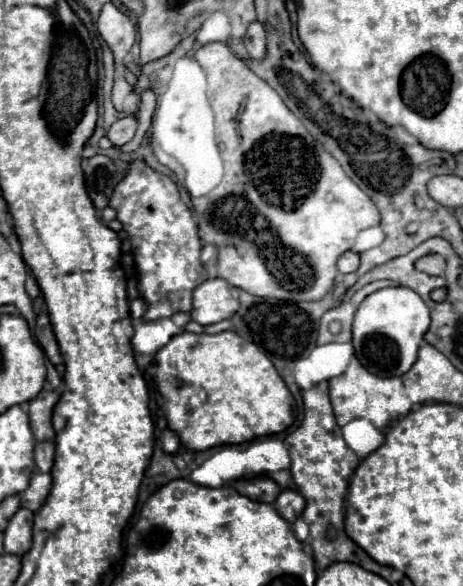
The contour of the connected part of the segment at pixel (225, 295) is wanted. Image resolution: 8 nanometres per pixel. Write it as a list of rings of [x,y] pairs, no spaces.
[[[216,277],[216,279],[206,279],[202,285],[198,285],[194,289],[194,297],[192,297],[192,319],[200,325],[212,325],[224,319],[230,319],[240,303],[238,299],[232,295],[230,285]]]

